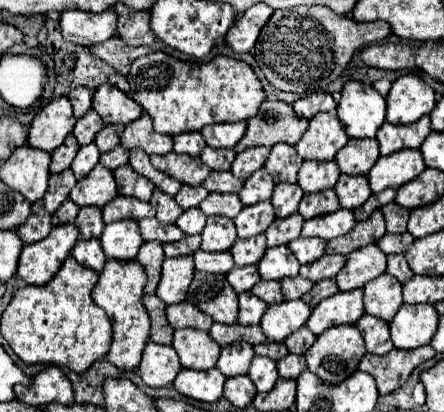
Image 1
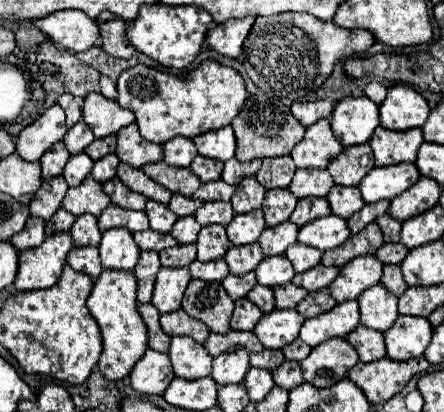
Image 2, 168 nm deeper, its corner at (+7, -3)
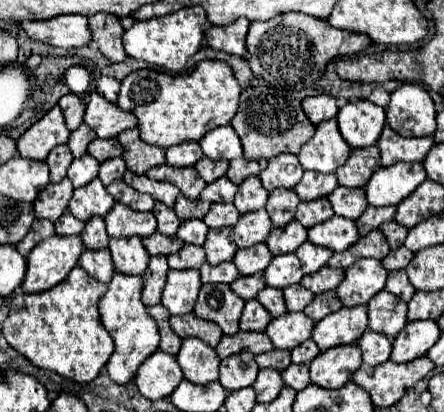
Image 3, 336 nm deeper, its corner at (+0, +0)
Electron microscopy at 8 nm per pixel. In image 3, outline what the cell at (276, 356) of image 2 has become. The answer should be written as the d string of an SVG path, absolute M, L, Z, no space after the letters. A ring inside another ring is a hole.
M274 349L274 351L268 351L268 353L260 353L260 355L256 355L256 363L258 363L260 369L272 367L272 369L284 371L290 365L290 351Z

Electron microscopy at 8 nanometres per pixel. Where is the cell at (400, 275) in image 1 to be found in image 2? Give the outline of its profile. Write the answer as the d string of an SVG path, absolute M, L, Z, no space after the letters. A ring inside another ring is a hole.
M383 266L383 276L381 276L381 284L395 296L401 296L407 290L407 284L401 276L401 268L399 266Z

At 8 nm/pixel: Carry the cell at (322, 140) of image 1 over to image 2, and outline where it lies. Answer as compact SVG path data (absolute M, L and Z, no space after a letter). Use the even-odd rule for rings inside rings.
M321 118L307 128L305 138L291 150L291 158L297 168L327 168L341 150L343 146L331 132L329 120Z

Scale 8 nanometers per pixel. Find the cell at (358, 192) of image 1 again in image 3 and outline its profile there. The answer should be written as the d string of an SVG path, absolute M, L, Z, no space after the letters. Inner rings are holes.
M336 187L330 195L328 201L332 203L332 209L340 217L348 217L356 221L368 207L366 193L364 189L346 189L346 187Z

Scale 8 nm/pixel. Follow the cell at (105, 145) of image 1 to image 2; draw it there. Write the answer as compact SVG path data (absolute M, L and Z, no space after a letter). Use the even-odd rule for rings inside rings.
M105 136L105 138L97 138L95 142L91 142L85 152L93 158L93 160L99 160L111 152L115 152L115 136Z

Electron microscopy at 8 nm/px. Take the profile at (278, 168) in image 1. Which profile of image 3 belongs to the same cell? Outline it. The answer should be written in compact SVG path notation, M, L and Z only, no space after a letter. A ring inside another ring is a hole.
M282 153L268 161L268 167L262 171L260 181L268 191L274 191L278 187L292 189L302 179L302 167L296 155Z

